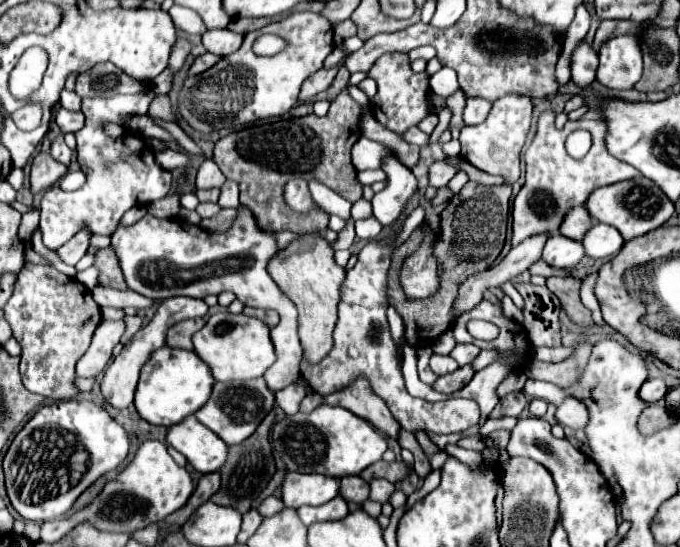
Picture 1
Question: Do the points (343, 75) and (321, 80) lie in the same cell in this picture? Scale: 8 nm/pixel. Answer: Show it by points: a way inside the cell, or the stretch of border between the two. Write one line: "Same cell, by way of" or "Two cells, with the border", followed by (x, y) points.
Two cells, with the border (315, 97), (332, 85), (341, 64)

